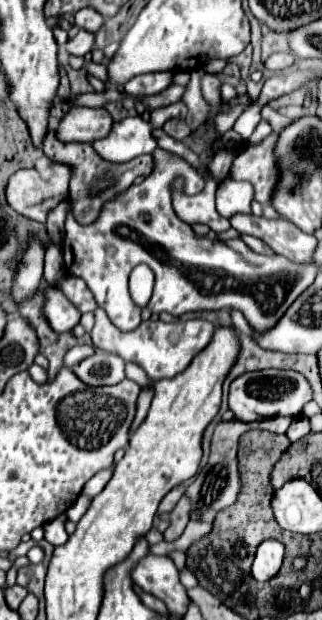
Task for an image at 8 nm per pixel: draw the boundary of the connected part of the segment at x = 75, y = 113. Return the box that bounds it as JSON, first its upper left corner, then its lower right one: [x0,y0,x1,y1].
[58,107,114,141]

